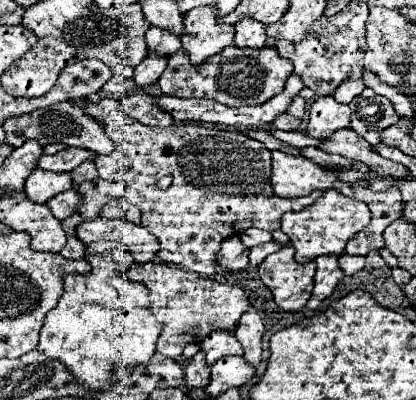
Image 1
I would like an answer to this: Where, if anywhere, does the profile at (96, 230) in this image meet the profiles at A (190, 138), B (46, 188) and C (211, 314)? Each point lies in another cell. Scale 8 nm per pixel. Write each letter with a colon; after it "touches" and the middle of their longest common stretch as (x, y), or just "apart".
A: touches (154, 235)
B: apart
C: touches (143, 263)

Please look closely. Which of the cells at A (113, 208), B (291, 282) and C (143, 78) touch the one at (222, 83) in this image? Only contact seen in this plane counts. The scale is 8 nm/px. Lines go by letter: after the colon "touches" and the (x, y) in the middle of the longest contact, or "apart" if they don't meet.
A: apart
B: apart
C: touches (163, 71)

